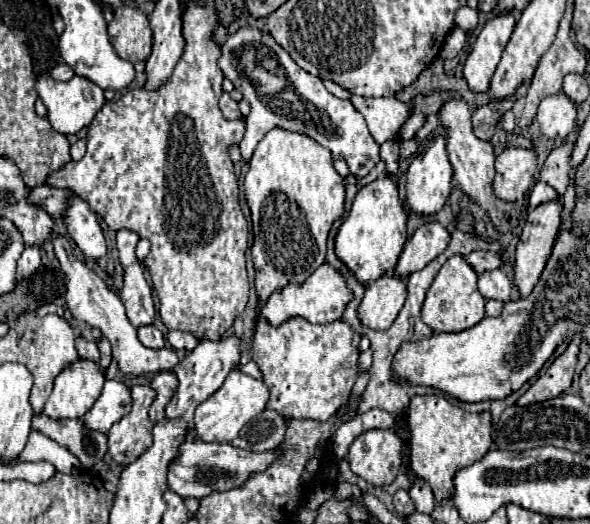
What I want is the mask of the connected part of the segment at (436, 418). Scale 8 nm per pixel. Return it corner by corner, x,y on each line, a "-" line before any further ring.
416,395
410,399
408,418
408,428
410,431
410,467
416,473
416,477
424,479
432,491
436,501
448,499
452,495
452,473
456,469
468,467
476,463
492,445
492,417
488,411
484,413
468,413
462,407
452,405
444,395

